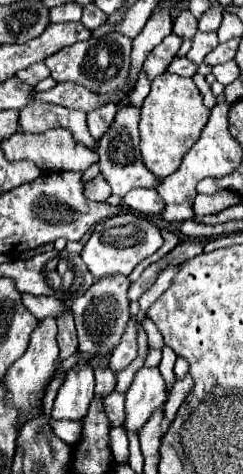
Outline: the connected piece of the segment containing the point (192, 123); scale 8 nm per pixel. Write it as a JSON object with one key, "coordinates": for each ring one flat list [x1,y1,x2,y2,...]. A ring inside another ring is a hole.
{"coordinates":[[170,73,152,79,152,91,144,99,140,119,140,151,144,165,160,179,172,175,182,163,182,157,198,141,208,117,210,109,202,105,202,95,192,79]]}

